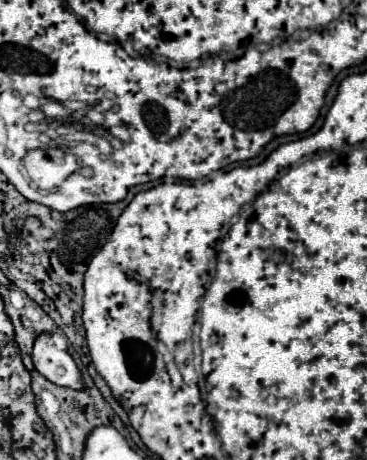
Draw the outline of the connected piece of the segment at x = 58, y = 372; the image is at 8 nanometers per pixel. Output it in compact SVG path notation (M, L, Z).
M40 334L34 342L32 352L34 368L50 382L66 388L84 388L84 380L74 358L54 346L48 334Z

